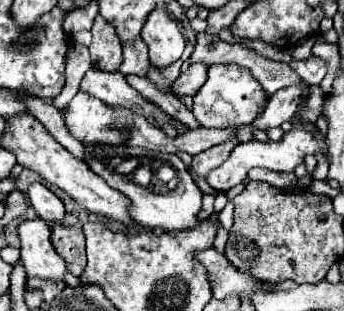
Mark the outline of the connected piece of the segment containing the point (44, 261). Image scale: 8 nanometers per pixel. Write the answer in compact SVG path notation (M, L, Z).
M25 220L17 226L21 238L21 262L29 278L65 280L67 286L79 284L77 276L67 272L65 260L51 244L51 228L43 220Z

